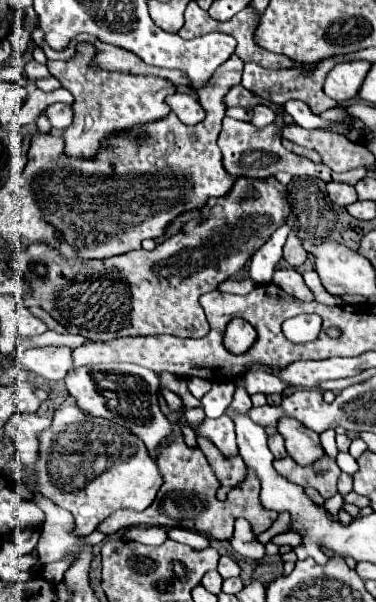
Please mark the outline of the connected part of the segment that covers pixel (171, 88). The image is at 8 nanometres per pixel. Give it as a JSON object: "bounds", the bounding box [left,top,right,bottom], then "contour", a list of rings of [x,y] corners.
{"bounds":[47,45,175,159],"contour":[[[79,45],[77,55],[71,61],[47,61],[47,67],[55,79],[61,81],[65,89],[75,97],[73,101],[73,123],[67,127],[61,137],[65,141],[63,153],[67,157],[79,159],[95,159],[101,151],[103,141],[129,131],[133,127],[141,127],[147,123],[155,123],[169,115],[169,107],[165,97],[175,93],[175,85],[167,79],[159,77],[141,77],[127,73],[111,73],[111,71],[95,71],[91,69],[91,59],[95,49],[91,45]]]}

